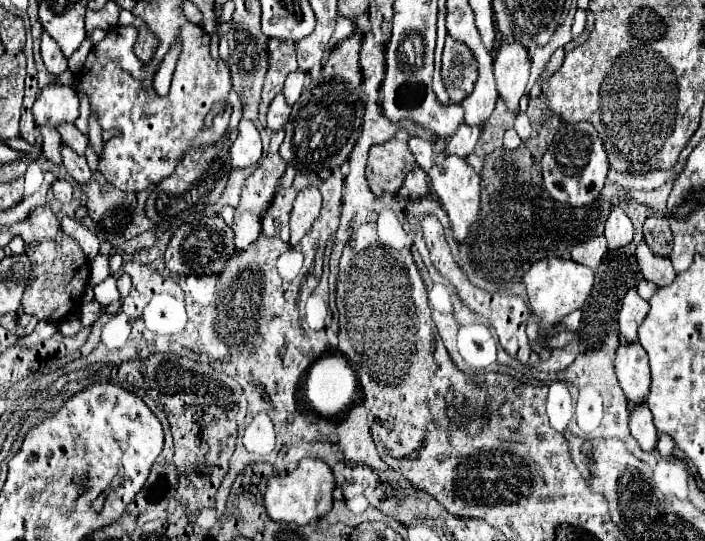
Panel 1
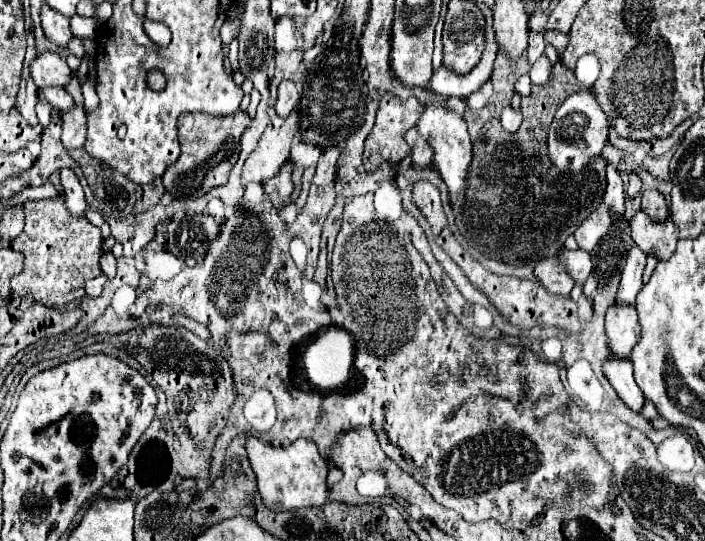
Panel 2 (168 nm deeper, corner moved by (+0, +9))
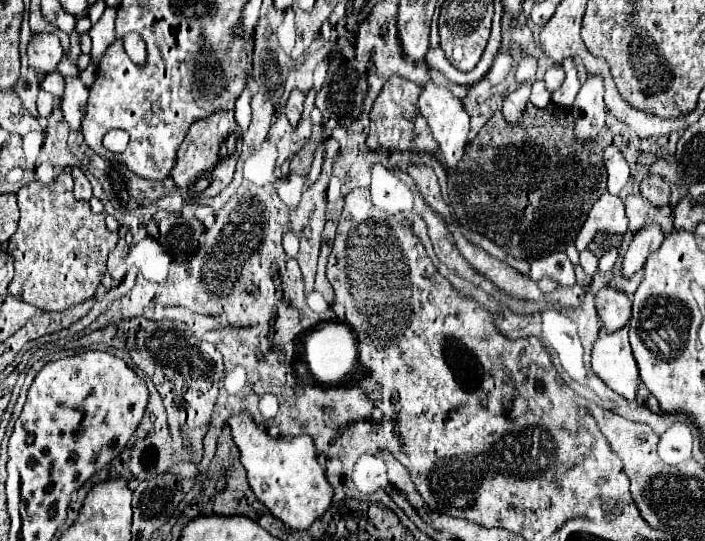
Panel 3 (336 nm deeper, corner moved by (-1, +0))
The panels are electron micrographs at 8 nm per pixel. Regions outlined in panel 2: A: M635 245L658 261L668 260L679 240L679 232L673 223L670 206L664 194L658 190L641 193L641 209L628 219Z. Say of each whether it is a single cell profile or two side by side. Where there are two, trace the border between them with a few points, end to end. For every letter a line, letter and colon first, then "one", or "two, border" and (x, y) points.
A: two, border (641, 208), (656, 222), (661, 222), (669, 211)

